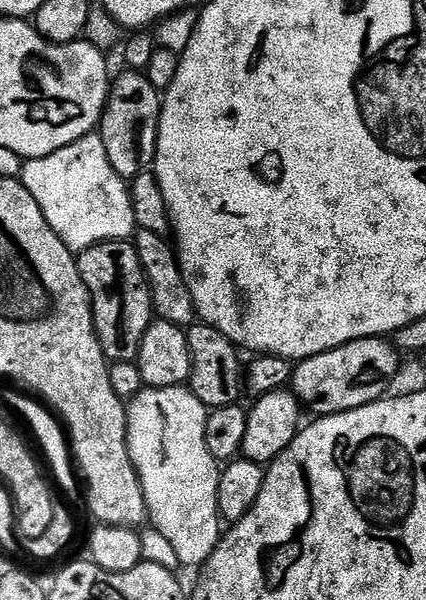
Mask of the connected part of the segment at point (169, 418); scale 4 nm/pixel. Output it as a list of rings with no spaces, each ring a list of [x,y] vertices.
[[[185,386],[144,388],[127,406],[129,416],[129,455],[144,486],[148,521],[153,522],[161,538],[173,549],[173,554],[185,566],[204,567],[206,560],[221,542],[223,519],[218,514],[217,493],[222,471],[207,448],[209,410]]]

